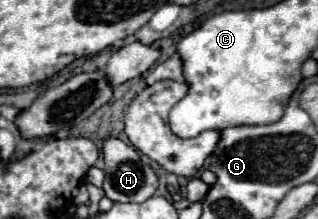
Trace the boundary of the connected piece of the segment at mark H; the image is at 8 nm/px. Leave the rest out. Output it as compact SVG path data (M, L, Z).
M107 139L103 143L103 155L105 155L105 171L107 171L107 177L105 177L105 183L103 183L103 191L105 195L111 199L111 201L119 201L119 203L143 203L147 201L155 189L157 189L157 175L153 173L153 169L143 163L139 159L139 153L123 143L121 139Z

